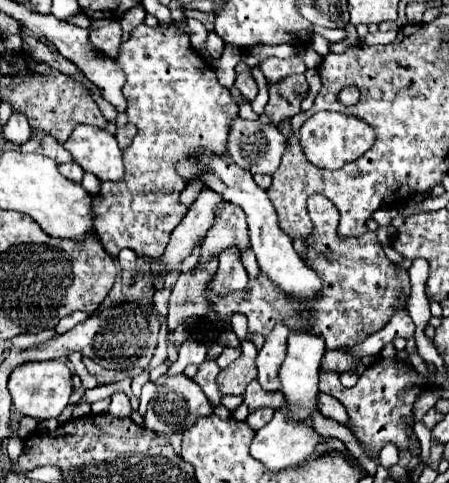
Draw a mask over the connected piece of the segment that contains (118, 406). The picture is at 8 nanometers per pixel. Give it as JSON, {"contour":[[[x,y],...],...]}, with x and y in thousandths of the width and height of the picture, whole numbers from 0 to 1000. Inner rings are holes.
{"contour":[[[256,814],[252,822],[247,822],[247,839],[243,839],[243,847],[238,847],[247,859],[256,859],[256,863],[269,863],[269,867],[287,867],[292,863],[292,839],[287,839],[287,822],[283,818],[274,818],[274,814]]]}

